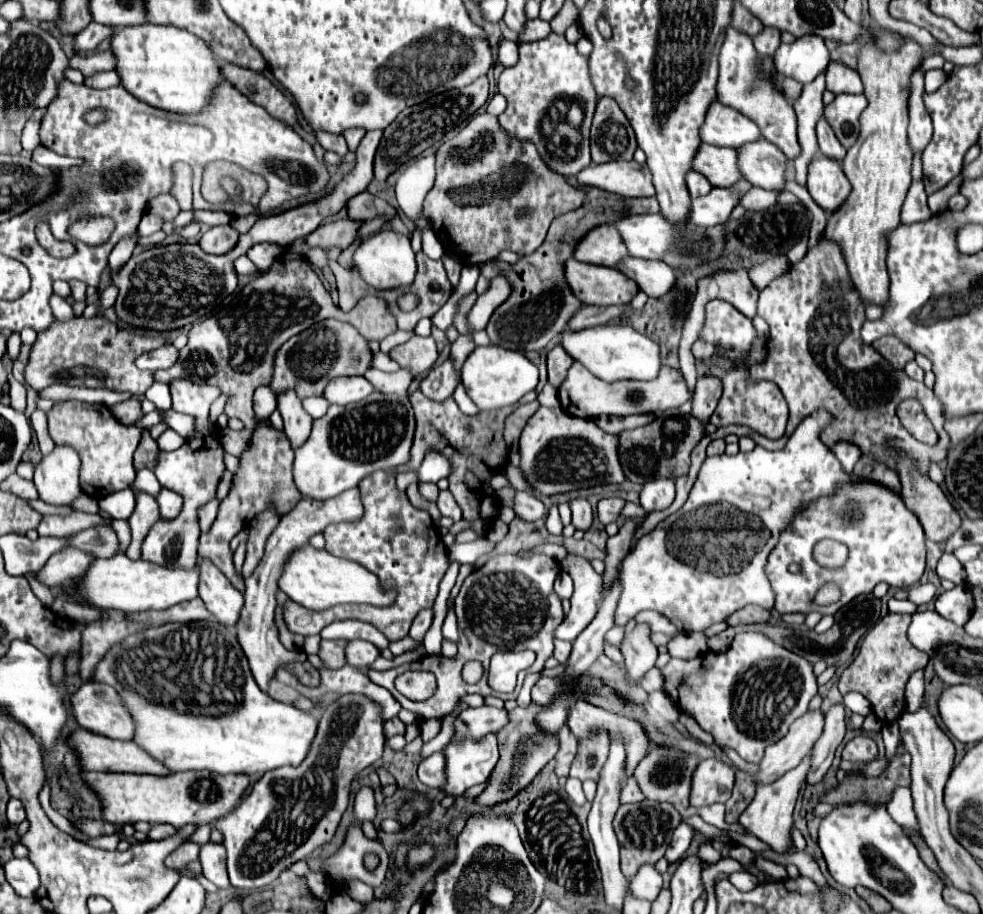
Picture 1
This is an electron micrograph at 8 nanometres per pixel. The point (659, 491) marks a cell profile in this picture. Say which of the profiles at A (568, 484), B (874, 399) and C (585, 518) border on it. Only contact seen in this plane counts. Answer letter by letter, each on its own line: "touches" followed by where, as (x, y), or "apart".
A: apart
B: touches (670, 503)
C: apart

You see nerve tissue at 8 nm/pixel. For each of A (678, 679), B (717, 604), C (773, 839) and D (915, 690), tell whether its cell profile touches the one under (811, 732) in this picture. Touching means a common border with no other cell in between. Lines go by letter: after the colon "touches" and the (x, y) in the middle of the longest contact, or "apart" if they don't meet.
A: touches (782, 737)
B: apart
C: touches (785, 772)
D: apart

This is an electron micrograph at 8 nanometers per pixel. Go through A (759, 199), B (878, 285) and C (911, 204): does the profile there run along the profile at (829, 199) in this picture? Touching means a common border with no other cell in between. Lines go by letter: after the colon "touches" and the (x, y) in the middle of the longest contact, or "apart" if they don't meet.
A: apart
B: touches (850, 188)
C: apart

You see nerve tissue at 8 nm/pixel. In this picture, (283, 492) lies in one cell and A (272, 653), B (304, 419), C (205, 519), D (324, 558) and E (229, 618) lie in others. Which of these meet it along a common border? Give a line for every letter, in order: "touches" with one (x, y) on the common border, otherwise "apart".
A: touches (292, 508)
B: touches (287, 439)
C: touches (214, 519)
D: apart
E: touches (222, 573)

